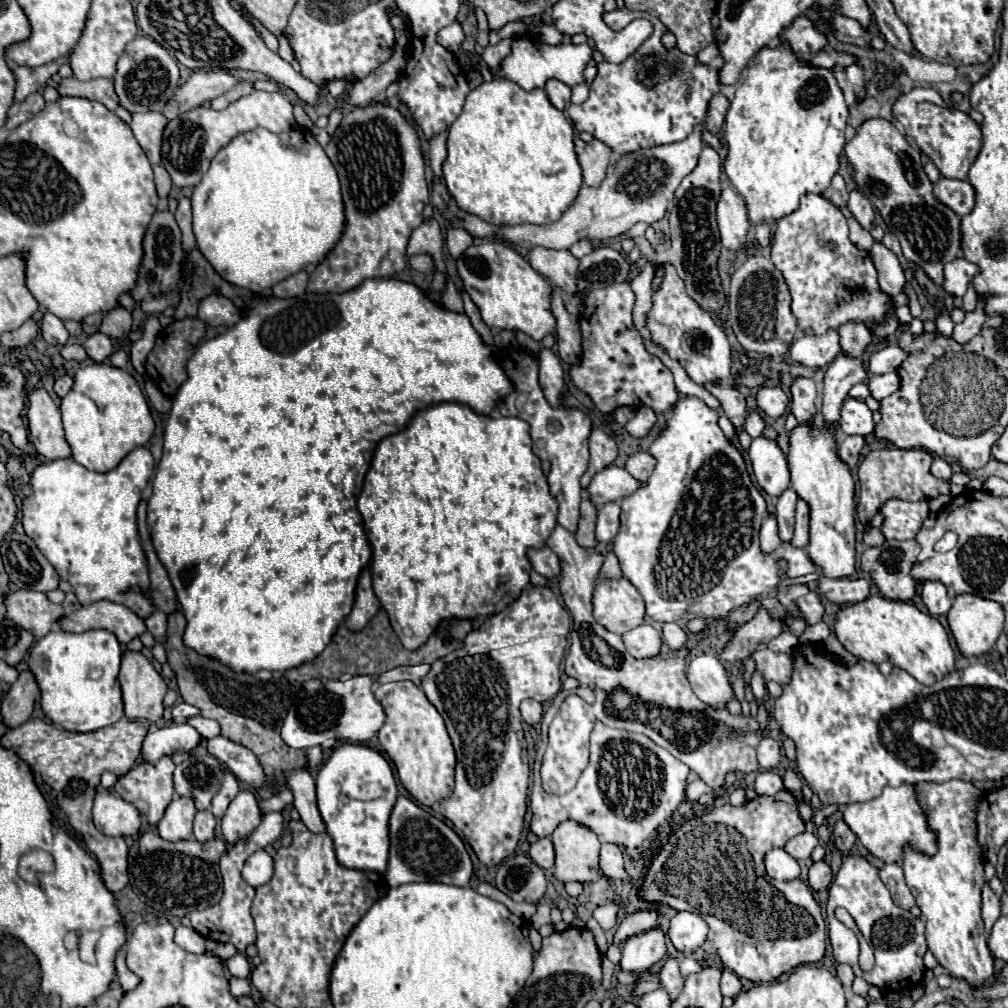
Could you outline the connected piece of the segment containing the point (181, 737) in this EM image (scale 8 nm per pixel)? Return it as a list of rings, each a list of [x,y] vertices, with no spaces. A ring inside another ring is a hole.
[[[172,723],[168,727],[160,727],[154,733],[148,733],[142,741],[140,755],[146,763],[156,763],[164,755],[174,755],[178,751],[190,753],[194,747],[198,747],[200,733],[190,725],[178,725]]]

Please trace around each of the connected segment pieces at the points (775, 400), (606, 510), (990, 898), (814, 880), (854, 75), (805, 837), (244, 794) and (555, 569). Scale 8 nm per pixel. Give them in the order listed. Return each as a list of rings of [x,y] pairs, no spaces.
[[[760,387],[758,389],[758,407],[772,419],[782,417],[788,411],[790,399],[780,387]]]
[[[612,501],[598,509],[598,523],[596,523],[596,541],[608,543],[616,537],[620,529],[620,503]]]
[[[984,885],[984,889],[982,889],[982,921],[986,925],[986,933],[992,931],[992,925],[996,923],[998,917],[1000,917],[1000,899],[992,893],[992,889],[988,889],[988,885]]]
[[[824,861],[814,863],[810,867],[810,871],[808,871],[808,887],[810,889],[824,891],[824,889],[828,889],[830,881],[832,881],[832,869]]]
[[[852,65],[852,69],[846,69],[846,77],[848,81],[854,85],[854,95],[858,99],[864,97],[864,77],[862,77],[862,67],[860,65]]]
[[[800,833],[784,845],[784,851],[794,859],[810,859],[810,853],[814,851],[816,845],[818,845],[818,837],[814,833]]]
[[[242,789],[232,803],[228,805],[224,817],[222,817],[222,835],[228,843],[236,843],[244,837],[248,837],[248,833],[252,833],[252,829],[256,829],[256,825],[262,821],[262,813],[258,809],[258,801],[254,797],[254,793],[250,789]]]
[[[548,547],[528,549],[528,559],[530,559],[534,571],[544,575],[546,579],[560,575],[560,561],[558,561],[556,553],[552,553],[552,549],[548,549]]]

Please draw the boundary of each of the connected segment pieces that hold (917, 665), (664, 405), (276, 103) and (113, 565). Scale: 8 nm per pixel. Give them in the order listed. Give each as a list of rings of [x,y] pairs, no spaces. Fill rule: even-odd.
[[[876,595],[856,605],[844,607],[838,611],[836,637],[856,659],[864,659],[876,665],[890,661],[894,667],[908,671],[924,685],[934,685],[948,673],[956,671],[956,655],[942,623],[930,613],[918,611],[910,603]]]
[[[612,283],[604,289],[594,289],[584,297],[584,313],[582,313],[582,359],[576,365],[570,365],[568,377],[576,389],[590,397],[594,407],[600,413],[612,413],[614,409],[628,405],[628,407],[652,407],[656,413],[666,413],[678,401],[678,391],[674,385],[674,377],[670,369],[654,355],[644,349],[640,333],[634,329],[632,323],[632,307],[634,307],[634,293],[628,283]]]
[[[252,91],[250,95],[234,101],[230,107],[222,111],[214,111],[208,105],[190,109],[180,117],[168,121],[162,137],[162,165],[170,173],[172,183],[178,187],[194,187],[208,167],[196,167],[196,161],[212,161],[212,157],[226,147],[236,135],[252,131],[256,127],[264,127],[272,133],[286,133],[298,127],[292,103],[282,93],[266,93],[266,91]]]
[[[146,447],[132,449],[112,471],[96,473],[80,463],[76,463],[72,457],[66,459],[54,459],[40,463],[28,481],[30,497],[22,499],[22,527],[26,535],[34,541],[34,545],[44,553],[44,557],[52,563],[60,579],[68,581],[72,585],[72,591],[76,593],[78,601],[82,605],[90,605],[92,601],[108,599],[122,605],[128,605],[138,617],[146,619],[152,613],[150,599],[144,591],[150,587],[148,579],[148,563],[142,549],[142,543],[138,541],[138,527],[136,527],[136,507],[142,499],[142,491],[148,485],[150,477],[154,473],[154,459]],[[138,585],[142,593],[132,593],[130,589]]]

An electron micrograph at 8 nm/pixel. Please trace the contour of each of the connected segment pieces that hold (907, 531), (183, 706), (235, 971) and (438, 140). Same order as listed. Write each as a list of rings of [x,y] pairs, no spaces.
[[[888,499],[880,507],[880,513],[884,517],[880,527],[882,535],[886,539],[906,541],[906,539],[914,539],[916,533],[922,529],[922,521],[928,517],[928,503]]]
[[[178,703],[178,705],[172,707],[172,717],[174,717],[174,719],[188,719],[188,717],[198,715],[198,713],[200,713],[200,711],[198,711],[196,707],[188,705],[188,703]]]
[[[236,953],[228,959],[228,971],[234,975],[234,977],[250,977],[250,963],[246,959],[246,955],[242,953]]]
[[[440,133],[440,137],[432,137],[430,141],[430,167],[432,167],[432,173],[440,179],[442,179],[440,165],[444,157],[446,157],[446,133]]]

